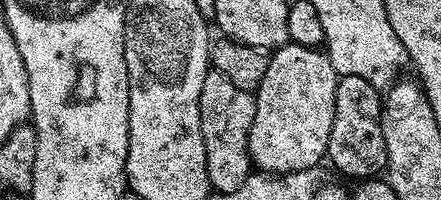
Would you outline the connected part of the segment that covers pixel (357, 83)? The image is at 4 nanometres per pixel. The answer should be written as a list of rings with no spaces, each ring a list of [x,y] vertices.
[[[343,75],[336,89],[336,105],[332,133],[328,141],[328,163],[342,175],[351,175],[354,181],[378,177],[386,169],[386,146],[382,132],[382,100],[379,88],[364,77]]]

